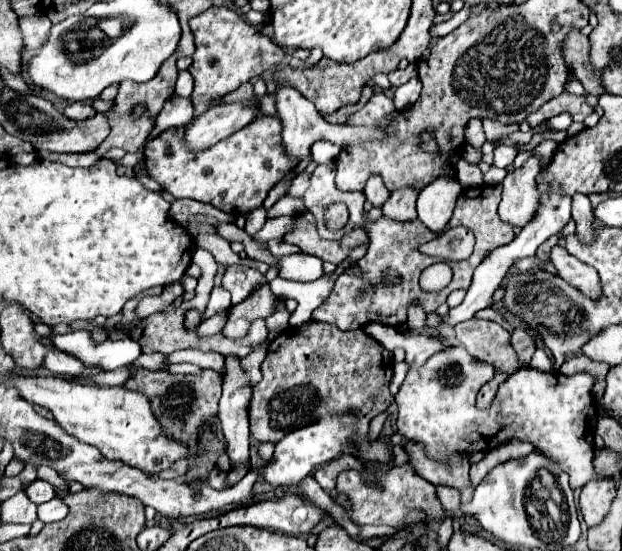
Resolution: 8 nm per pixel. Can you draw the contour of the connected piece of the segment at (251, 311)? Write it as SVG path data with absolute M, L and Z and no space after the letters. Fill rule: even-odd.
M267 284L259 286L247 300L231 306L223 334L229 340L243 338L249 332L249 326L253 320L269 318L275 314L275 302L277 302L277 296L271 292L271 288Z

